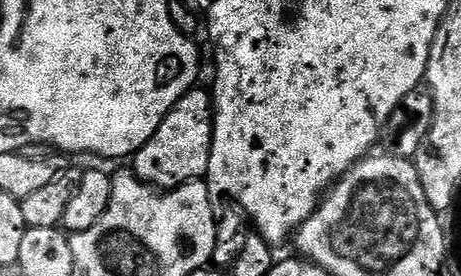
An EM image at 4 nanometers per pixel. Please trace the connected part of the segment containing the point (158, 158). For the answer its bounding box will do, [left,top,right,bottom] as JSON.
[131,86,213,190]

